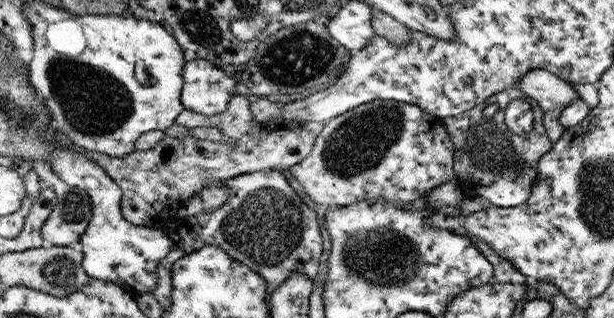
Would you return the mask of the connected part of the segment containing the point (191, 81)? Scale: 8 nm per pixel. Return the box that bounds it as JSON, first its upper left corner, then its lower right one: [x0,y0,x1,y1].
[182,59,237,116]

